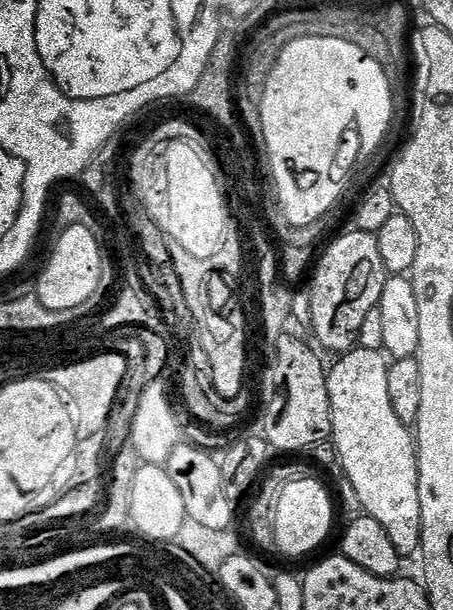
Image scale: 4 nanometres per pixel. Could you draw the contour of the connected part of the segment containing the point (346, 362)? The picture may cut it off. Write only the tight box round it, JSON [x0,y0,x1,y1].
[327,346,423,557]

